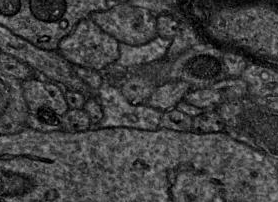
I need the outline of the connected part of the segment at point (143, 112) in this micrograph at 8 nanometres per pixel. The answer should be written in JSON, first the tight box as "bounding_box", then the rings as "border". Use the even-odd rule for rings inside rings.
{"bounding_box":[96,77,163,131],"border":[[[104,77],[96,91],[103,109],[103,118],[97,128],[128,127],[140,130],[155,131],[160,128],[163,111],[147,103],[133,105],[122,94],[119,83]]]}

